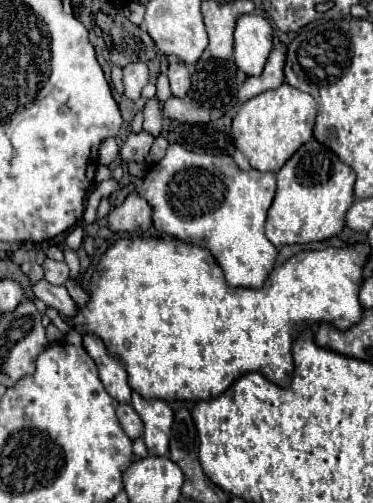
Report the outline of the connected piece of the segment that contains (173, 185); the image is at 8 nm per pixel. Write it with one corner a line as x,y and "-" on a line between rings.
175,143
175,145
169,145
165,157
153,169
149,169
141,185
143,187
139,187
139,193
151,205
153,225
159,231
173,235
177,239
207,247
217,259
217,263
221,265
221,269
225,269
223,273
231,287
247,287
247,289
263,287
277,259
277,249
265,237
265,229
263,229
267,209
271,207
275,197
273,173
261,173
255,169
245,173
237,165
221,167
221,161
217,157
211,157
207,153
193,153

